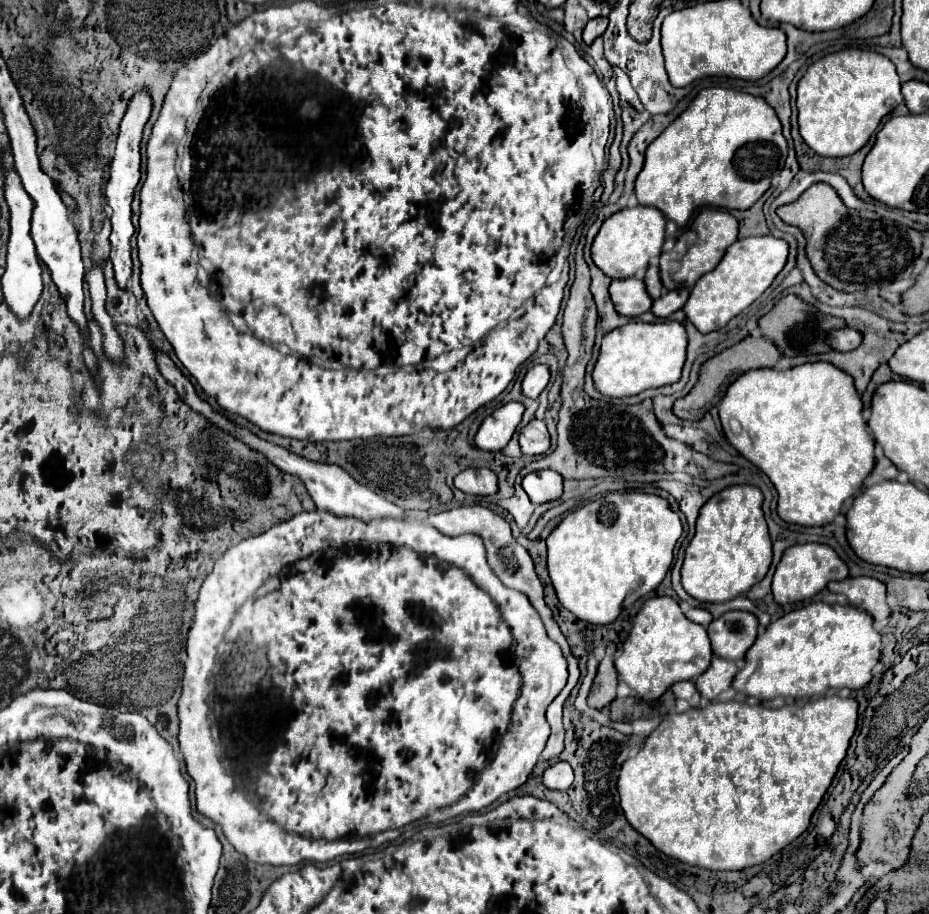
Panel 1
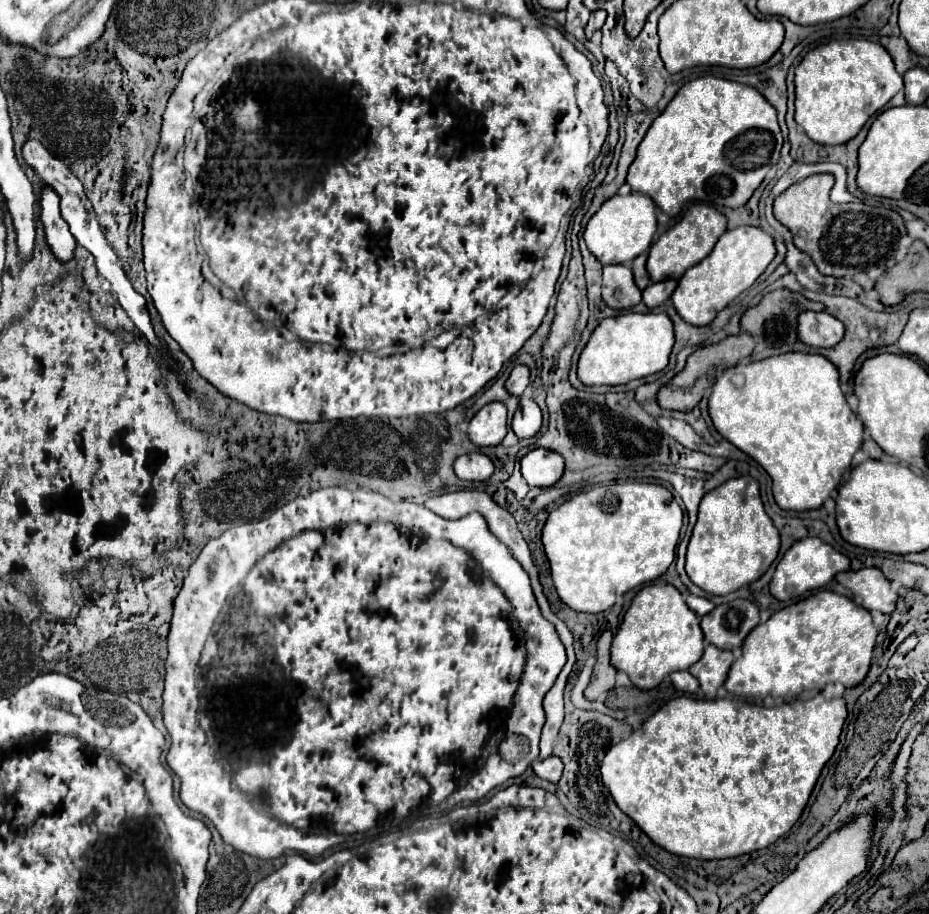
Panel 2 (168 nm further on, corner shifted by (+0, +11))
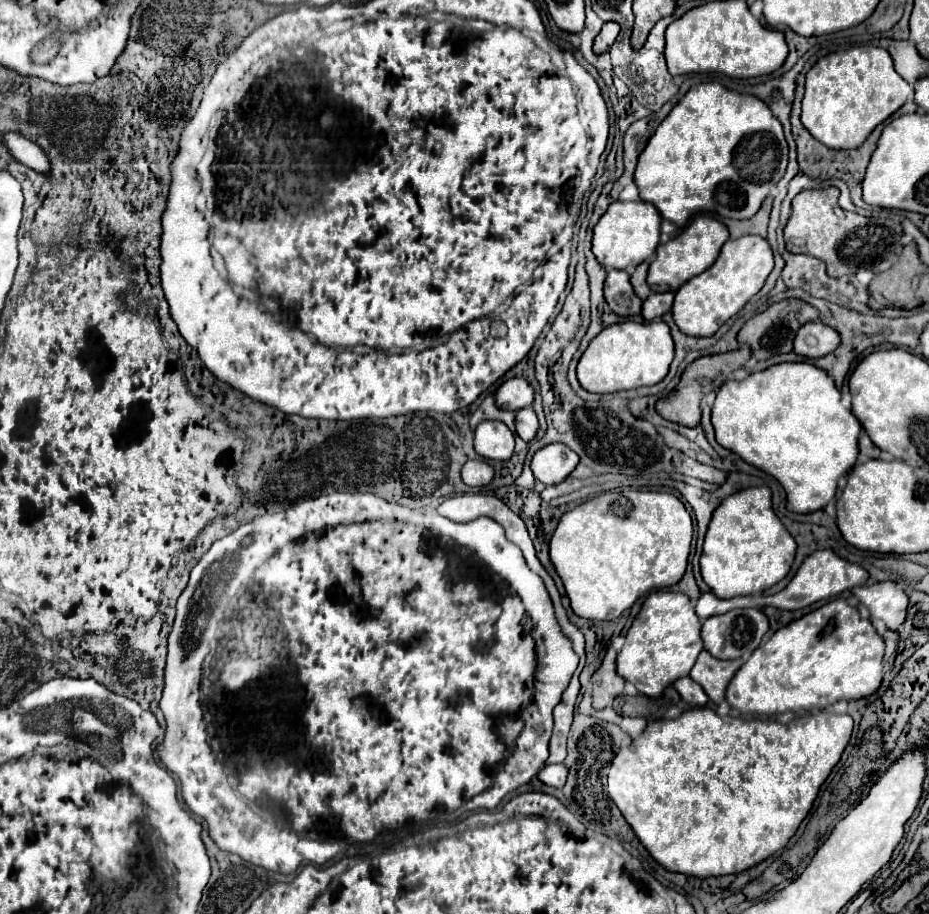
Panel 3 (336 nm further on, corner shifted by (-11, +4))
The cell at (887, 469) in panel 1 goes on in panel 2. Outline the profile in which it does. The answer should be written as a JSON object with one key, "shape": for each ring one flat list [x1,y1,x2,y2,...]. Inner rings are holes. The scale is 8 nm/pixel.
{"shape":[[866,432,866,436,864,436,862,450,864,450,864,452,870,456,870,458,876,458,876,460,878,460,878,458,882,458,882,454,884,454,884,452,878,448,878,444,876,444,876,442,870,438,870,434,868,434,868,432]]}

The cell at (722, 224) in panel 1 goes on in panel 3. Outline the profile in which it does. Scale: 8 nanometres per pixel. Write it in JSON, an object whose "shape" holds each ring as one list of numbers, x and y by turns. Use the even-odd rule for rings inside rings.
{"shape":[[711,215,695,217,689,223,689,227,685,227,677,237,673,237,671,241,657,247,655,261,649,265,647,285,655,293,677,291,685,281,703,273,705,269,709,269,715,263,715,259,717,259,717,255,719,255,719,251,727,239,729,239,729,231,719,219,715,219]]}

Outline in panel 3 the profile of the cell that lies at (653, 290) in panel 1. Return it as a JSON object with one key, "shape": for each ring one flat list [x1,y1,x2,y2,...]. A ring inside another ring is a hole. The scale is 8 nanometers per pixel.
{"shape":[[645,261,645,263,641,263,637,269,635,269,635,273,631,275,631,285,633,285,633,289,635,289,635,295,639,295,639,299,647,299,647,295,651,293,649,291,649,287,647,287,647,269,649,269,649,263]]}

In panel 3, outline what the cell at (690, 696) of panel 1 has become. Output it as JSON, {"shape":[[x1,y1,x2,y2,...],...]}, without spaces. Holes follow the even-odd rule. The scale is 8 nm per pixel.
{"shape":[[683,677,679,681,675,681,675,689,679,691,681,699,693,707,705,707,709,697,705,695,705,691,701,689,701,685,697,685,691,677]]}

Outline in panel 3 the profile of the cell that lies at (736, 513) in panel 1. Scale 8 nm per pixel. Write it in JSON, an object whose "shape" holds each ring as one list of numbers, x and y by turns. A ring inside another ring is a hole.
{"shape":[[765,485,749,487,727,497,715,509,703,543,701,575,721,599,761,593,787,577,795,559,795,547,795,539,773,513,771,489]]}

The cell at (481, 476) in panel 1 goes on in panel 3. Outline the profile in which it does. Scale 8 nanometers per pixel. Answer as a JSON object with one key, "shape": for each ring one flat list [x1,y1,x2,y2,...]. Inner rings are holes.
{"shape":[[467,461,461,469,461,479,469,487,483,487,491,483,493,469,485,461]]}

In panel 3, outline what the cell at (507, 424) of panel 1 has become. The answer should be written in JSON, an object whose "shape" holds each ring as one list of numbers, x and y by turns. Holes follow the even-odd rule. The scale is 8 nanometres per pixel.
{"shape":[[483,421,475,429,475,451,491,461,507,461,513,455,515,437,501,421]]}

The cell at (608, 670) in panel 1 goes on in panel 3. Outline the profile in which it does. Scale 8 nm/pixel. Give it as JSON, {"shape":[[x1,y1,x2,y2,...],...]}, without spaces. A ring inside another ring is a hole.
{"shape":[[609,647,607,655,603,657,601,667,591,677,591,681,593,681,593,707,595,709,607,707,617,695,623,693,625,679,619,677,615,671,615,657,617,657,617,651,613,647]]}

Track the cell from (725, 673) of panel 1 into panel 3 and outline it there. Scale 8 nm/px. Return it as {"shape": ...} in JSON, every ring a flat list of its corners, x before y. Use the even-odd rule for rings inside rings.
{"shape":[[701,651,689,677,703,687,703,691,709,695,713,703,721,703,725,699,725,689,739,667,741,667,739,659,723,661,715,659,709,651]]}

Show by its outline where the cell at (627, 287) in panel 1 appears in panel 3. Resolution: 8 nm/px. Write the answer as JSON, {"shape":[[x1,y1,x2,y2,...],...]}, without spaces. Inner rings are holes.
{"shape":[[609,269,607,279,605,279,605,299,607,299,609,307,621,317,641,313,643,301,635,295,635,291,629,283,629,275,625,271]]}

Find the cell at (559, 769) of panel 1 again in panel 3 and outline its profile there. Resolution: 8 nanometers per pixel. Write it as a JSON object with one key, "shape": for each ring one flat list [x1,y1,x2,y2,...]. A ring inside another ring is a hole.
{"shape":[[561,763,561,765,545,765,539,775,537,775,545,785,551,785,551,787,563,787,565,781,567,781,567,767]]}

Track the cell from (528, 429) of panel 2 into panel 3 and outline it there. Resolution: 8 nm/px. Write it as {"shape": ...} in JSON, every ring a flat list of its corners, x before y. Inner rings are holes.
{"shape":[[525,407,519,413,515,413,515,431,523,441,531,441,537,435,537,429,537,415,531,407]]}

